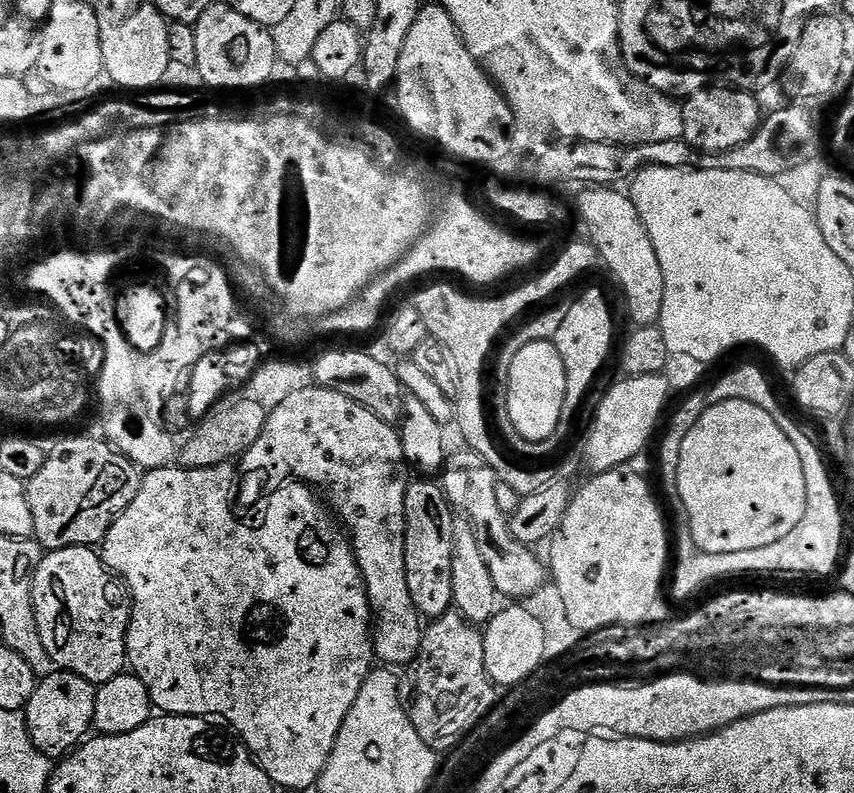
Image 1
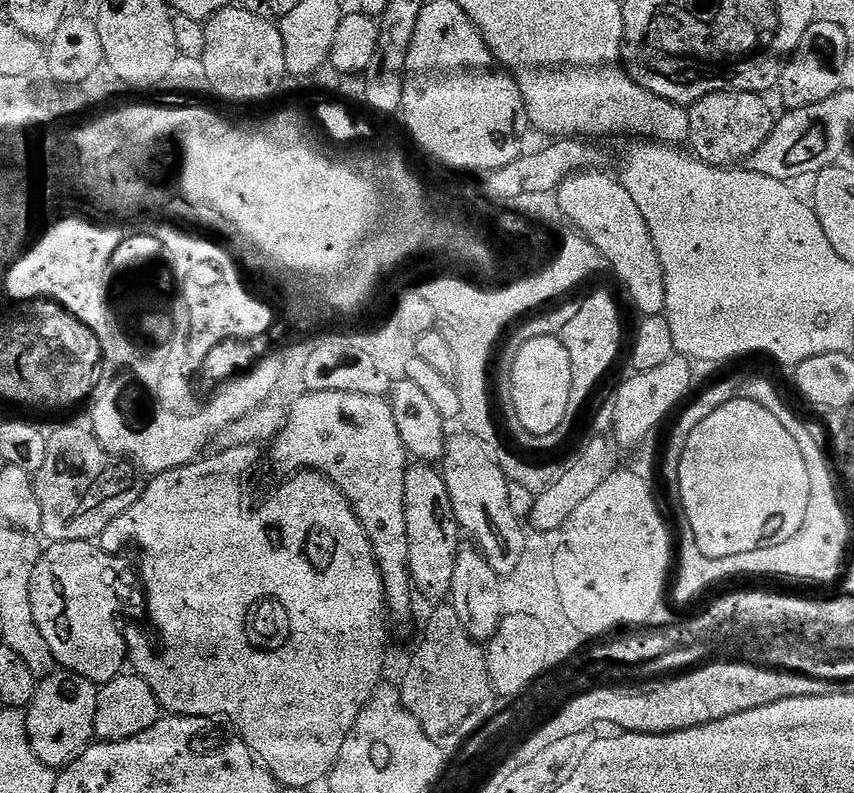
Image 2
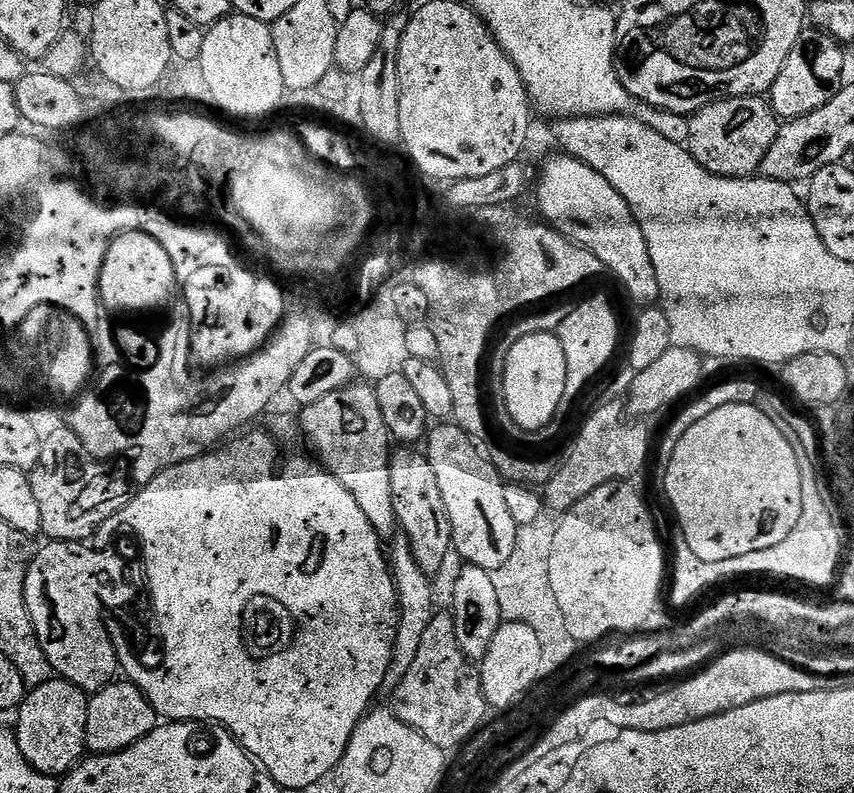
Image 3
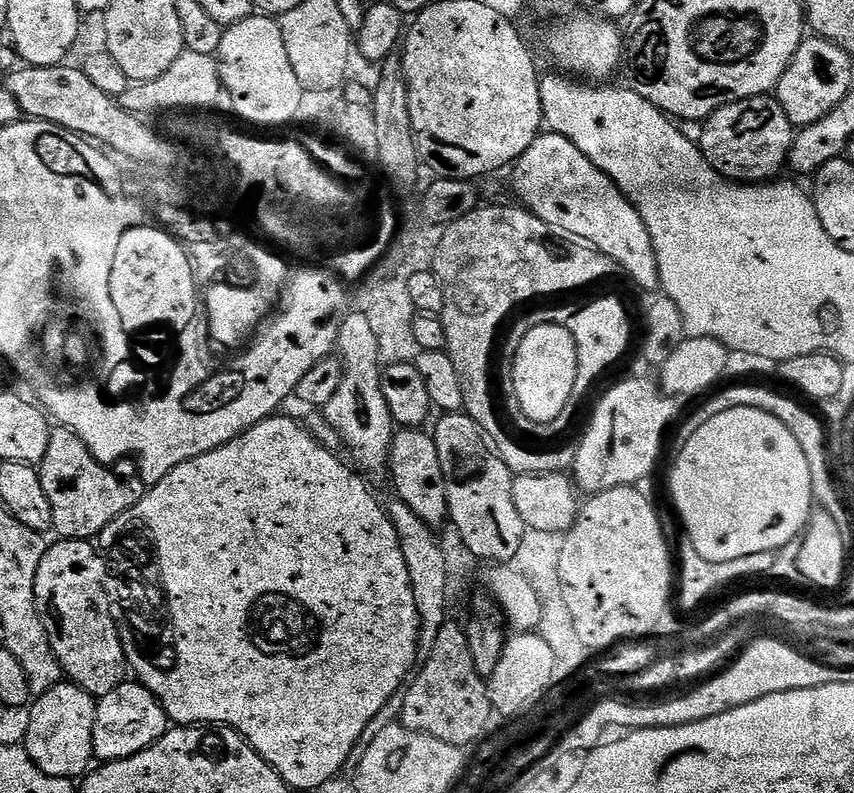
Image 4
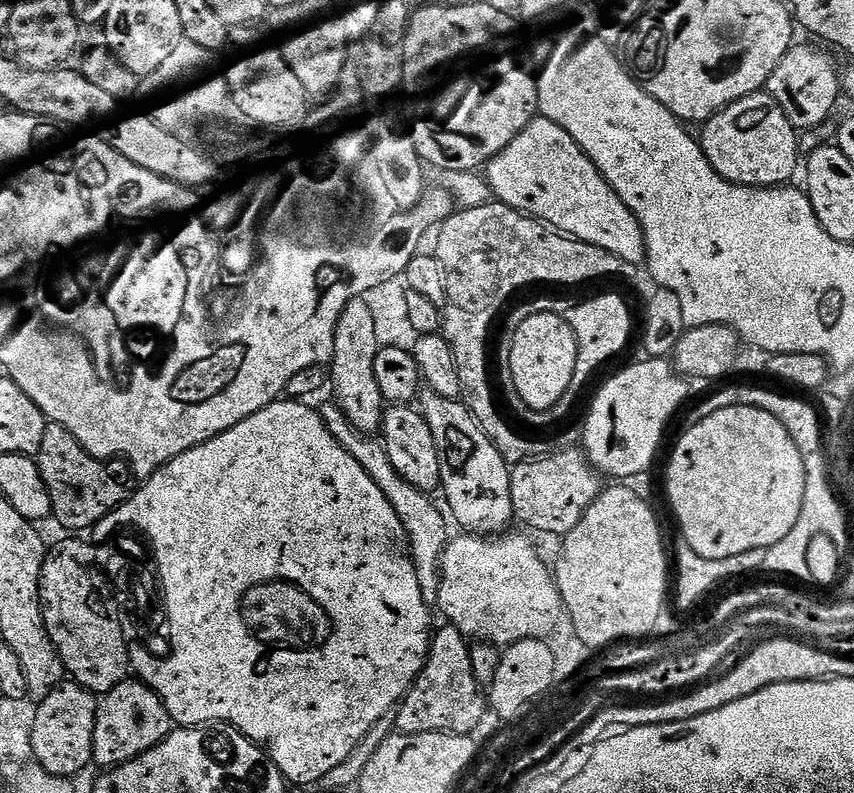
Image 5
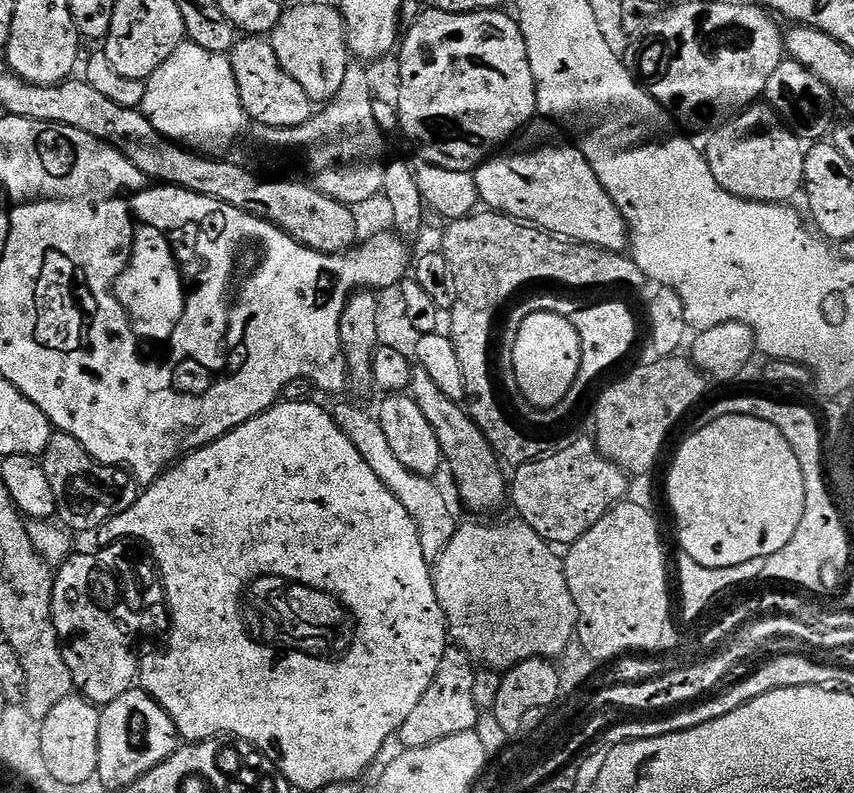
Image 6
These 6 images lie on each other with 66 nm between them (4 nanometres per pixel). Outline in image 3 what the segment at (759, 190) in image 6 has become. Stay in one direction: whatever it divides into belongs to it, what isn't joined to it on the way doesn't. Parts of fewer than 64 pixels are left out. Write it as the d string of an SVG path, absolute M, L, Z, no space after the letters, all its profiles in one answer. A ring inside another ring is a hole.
M763 95L716 100L691 117L690 151L705 168L719 176L755 176L765 167L782 121Z

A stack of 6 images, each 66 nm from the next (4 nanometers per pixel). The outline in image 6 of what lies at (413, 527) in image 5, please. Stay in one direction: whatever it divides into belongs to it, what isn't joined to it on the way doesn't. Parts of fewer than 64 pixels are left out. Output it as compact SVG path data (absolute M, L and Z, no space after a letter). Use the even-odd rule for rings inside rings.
M342 402L332 408L335 421L347 437L357 446L358 452L362 454L369 463L374 474L385 482L387 488L395 494L402 506L409 511L418 526L419 538L422 541L422 550L429 560L435 560L444 552L446 546L453 538L458 527L457 517L450 514L445 505L445 501L438 490L435 481L431 477L420 476L416 472L410 472L398 458L394 456L394 450L390 447L390 442L386 439L386 434L382 431L379 419L360 407Z

